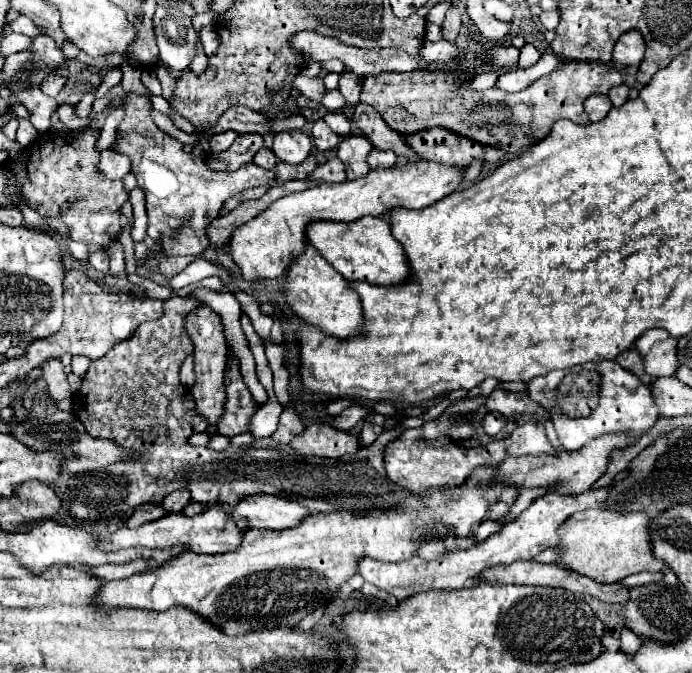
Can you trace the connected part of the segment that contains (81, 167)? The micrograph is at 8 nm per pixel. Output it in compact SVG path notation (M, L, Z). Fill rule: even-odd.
M90 125L80 139L60 139L46 133L26 147L16 159L10 159L4 165L12 167L16 173L16 187L32 209L36 209L40 215L60 217L68 225L72 239L82 243L94 241L108 247L122 229L118 217L122 203L128 201L128 193L124 191L122 181L108 181L96 171L100 153L94 149L94 145L94 125Z

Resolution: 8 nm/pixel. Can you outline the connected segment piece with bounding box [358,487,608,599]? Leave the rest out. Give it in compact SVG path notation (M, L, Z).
M608 487L604 489L590 489L578 495L556 495L556 493L546 493L538 497L522 515L508 523L500 533L490 535L484 543L474 545L466 551L452 551L444 559L436 561L424 561L418 555L402 561L402 563L382 563L370 557L364 557L360 561L358 573L364 577L364 581L374 583L378 589L390 593L396 599L406 599L410 595L422 593L422 591L432 591L432 589L442 589L442 591L452 591L452 589L464 589L464 587L474 587L480 583L480 575L486 569L498 567L498 565L512 565L522 559L532 559L536 553L552 547L558 543L558 525L568 519L568 515L576 511L584 511L590 507L602 507L604 501L608 501Z

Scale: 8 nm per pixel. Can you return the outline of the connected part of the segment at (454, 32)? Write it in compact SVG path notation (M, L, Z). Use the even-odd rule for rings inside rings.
M456 5L446 13L444 23L440 25L440 29L442 29L442 37L444 37L446 41L450 41L450 43L456 41L456 37L458 37L458 29L460 29L460 13L458 13Z

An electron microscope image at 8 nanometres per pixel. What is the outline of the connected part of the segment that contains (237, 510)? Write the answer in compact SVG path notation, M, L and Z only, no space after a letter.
M248 495L232 509L232 519L244 519L246 529L288 529L306 515L306 507L274 495Z

